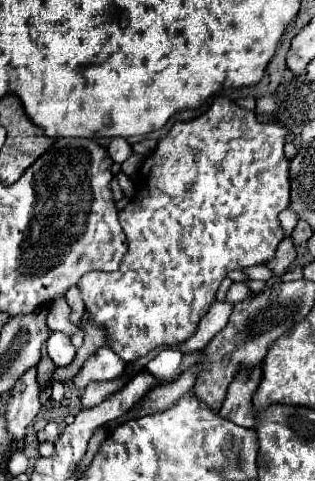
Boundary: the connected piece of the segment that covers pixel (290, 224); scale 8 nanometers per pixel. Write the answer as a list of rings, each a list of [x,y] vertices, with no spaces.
[[[284,209],[284,211],[280,213],[278,221],[280,221],[282,229],[284,229],[284,235],[290,235],[290,233],[292,233],[292,229],[296,227],[296,223],[298,223],[298,217],[296,217],[296,213],[294,213],[294,211]]]

